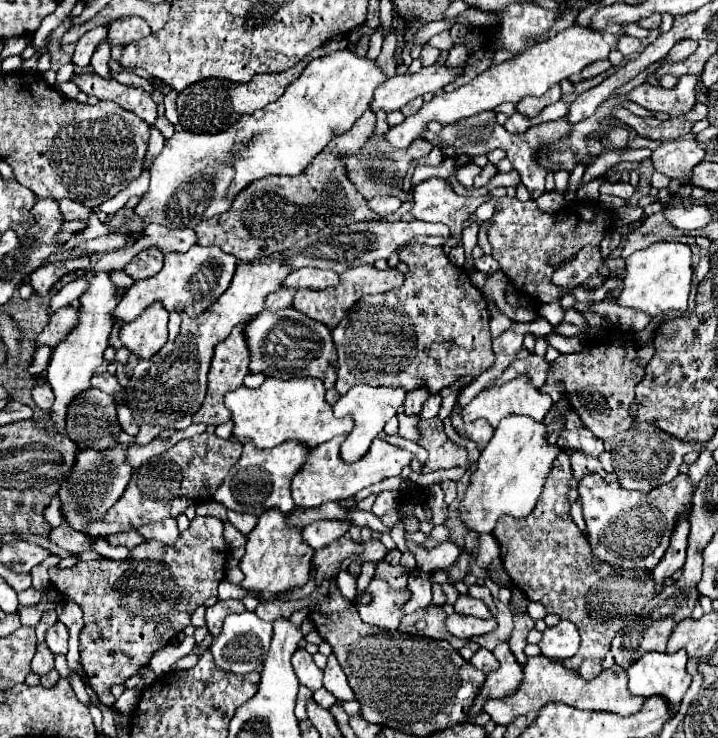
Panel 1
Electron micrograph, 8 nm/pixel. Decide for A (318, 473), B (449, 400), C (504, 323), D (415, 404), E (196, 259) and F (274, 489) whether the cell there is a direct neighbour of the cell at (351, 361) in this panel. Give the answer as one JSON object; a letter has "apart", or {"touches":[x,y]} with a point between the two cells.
{"A":"apart","B":{"touches":[455,380]},"C":{"touches":[489,327]},"D":{"touches":[420,388]},"E":"apart","F":"apart"}

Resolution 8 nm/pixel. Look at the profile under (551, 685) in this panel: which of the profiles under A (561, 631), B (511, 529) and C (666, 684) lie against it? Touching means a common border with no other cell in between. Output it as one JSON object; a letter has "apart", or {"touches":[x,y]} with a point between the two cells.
{"A":{"touches":[550,658]},"B":{"touches":[578,673]},"C":{"touches":[629,690]}}

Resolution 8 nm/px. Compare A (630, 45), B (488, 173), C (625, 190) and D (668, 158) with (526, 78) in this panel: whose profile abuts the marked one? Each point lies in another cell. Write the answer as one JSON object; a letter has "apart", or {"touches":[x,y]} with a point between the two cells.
{"A":{"touches":[617,38]},"B":"apart","C":"apart","D":"apart"}

